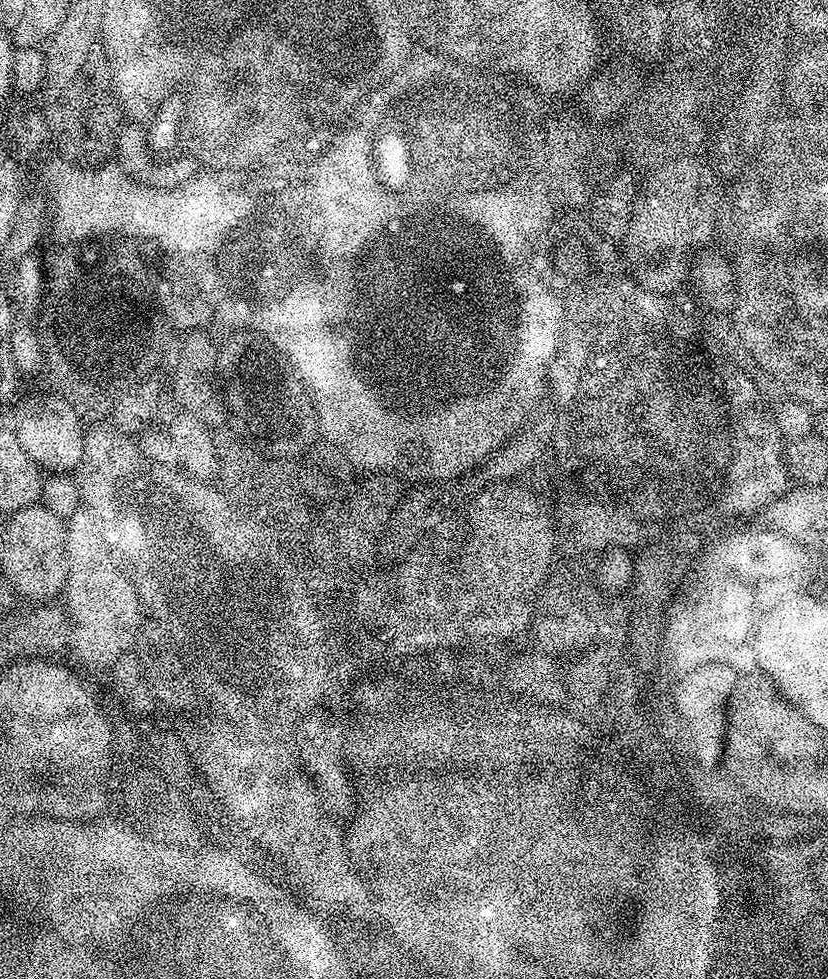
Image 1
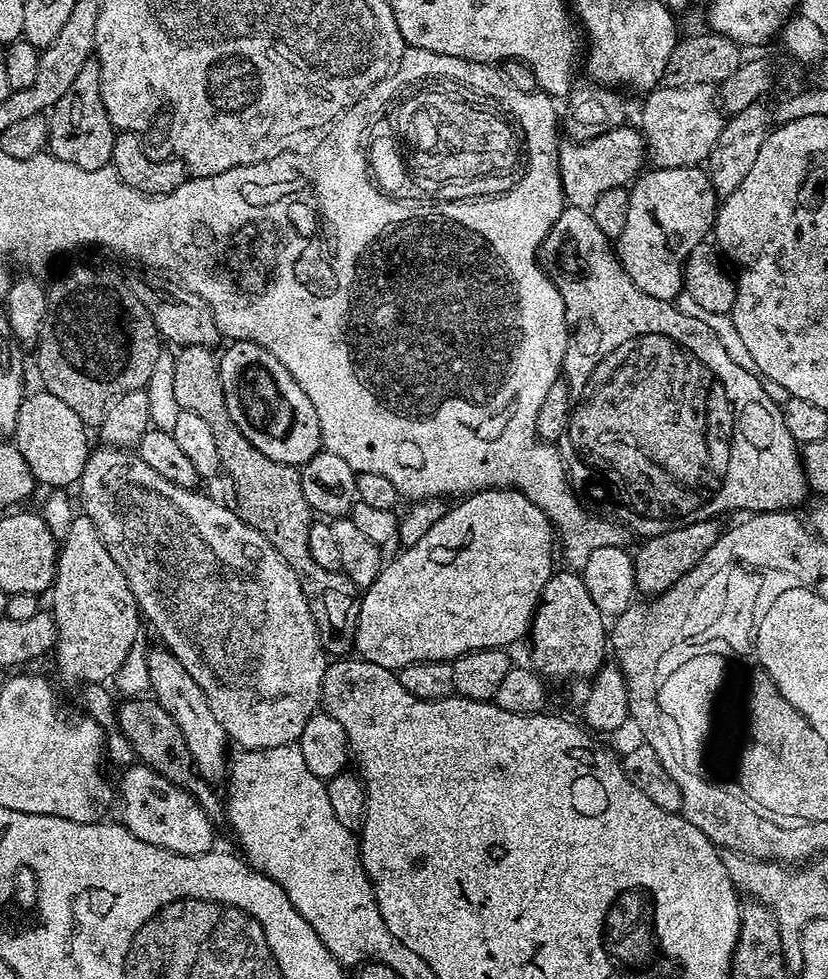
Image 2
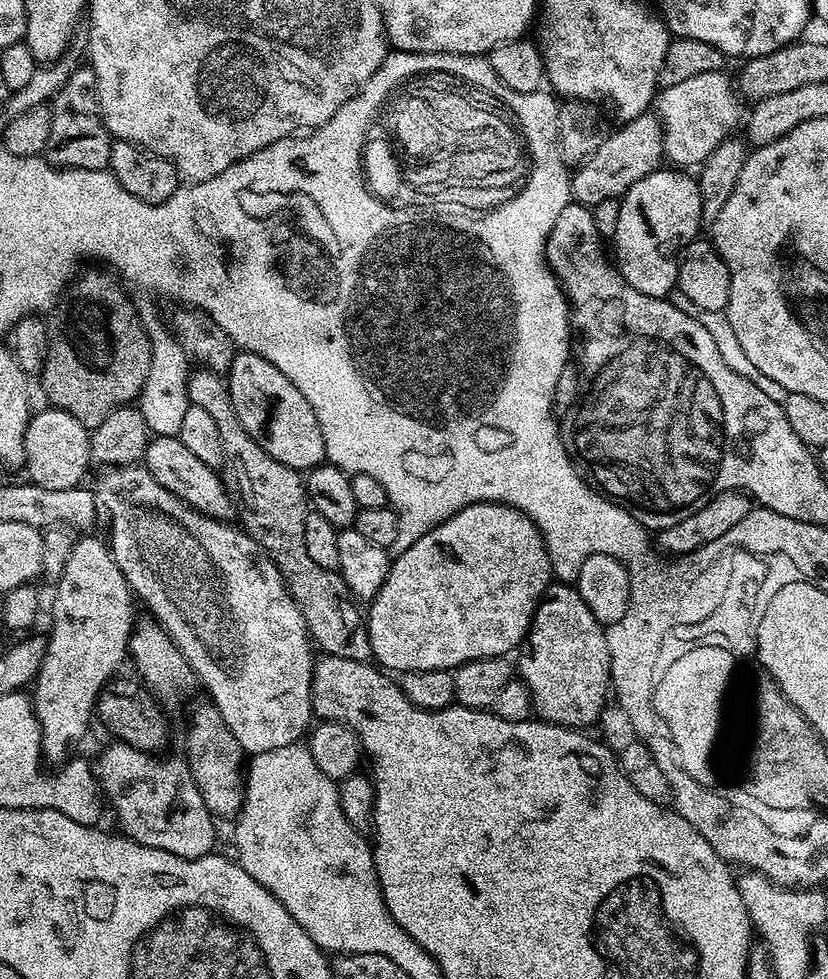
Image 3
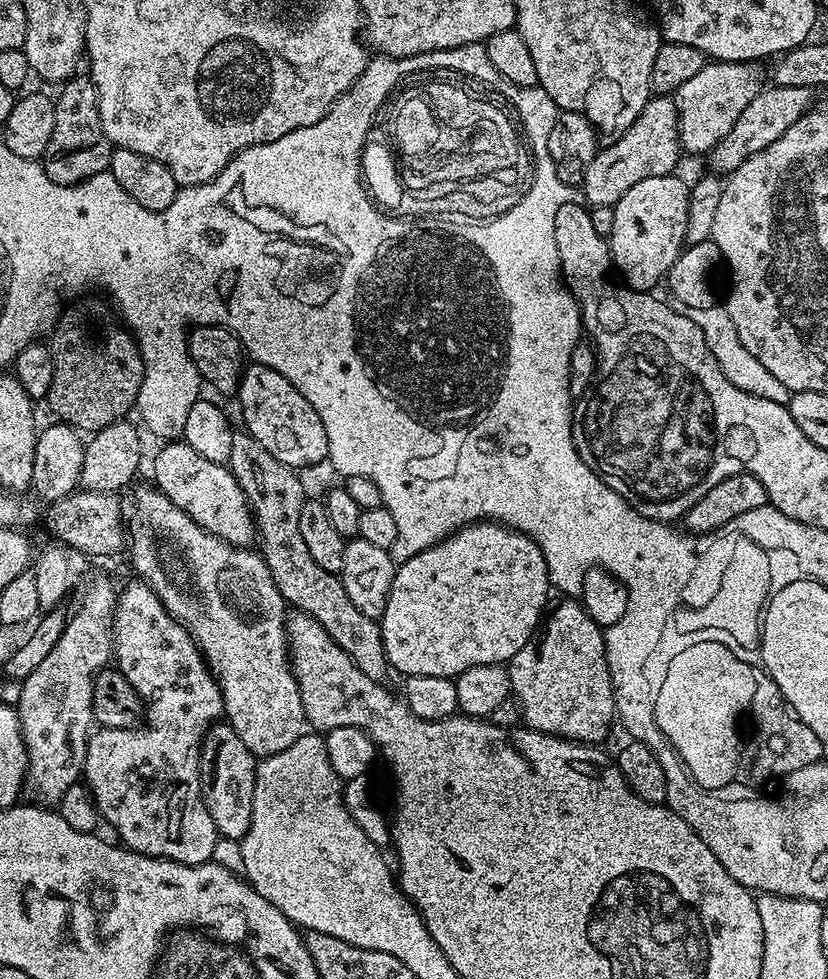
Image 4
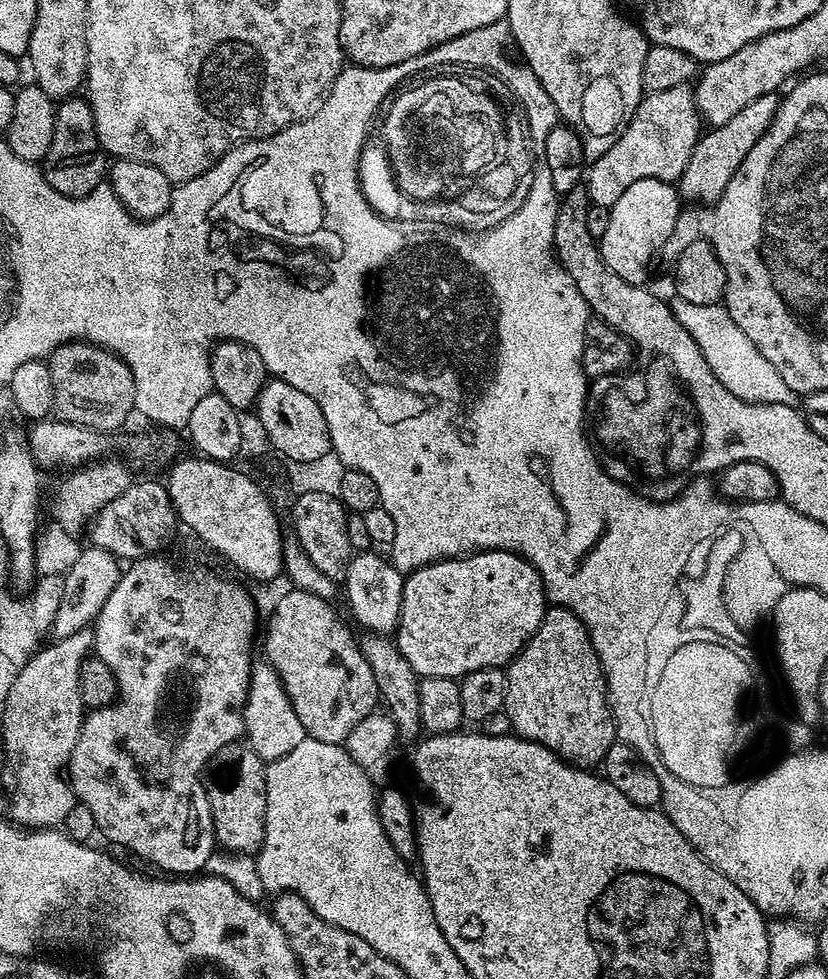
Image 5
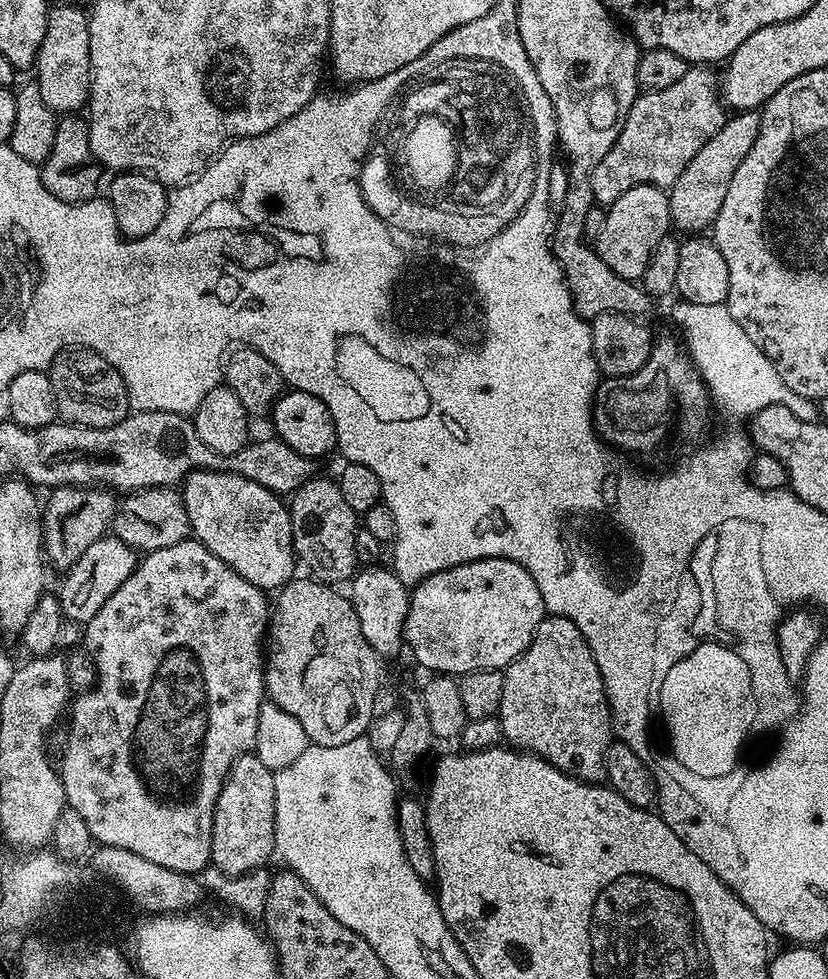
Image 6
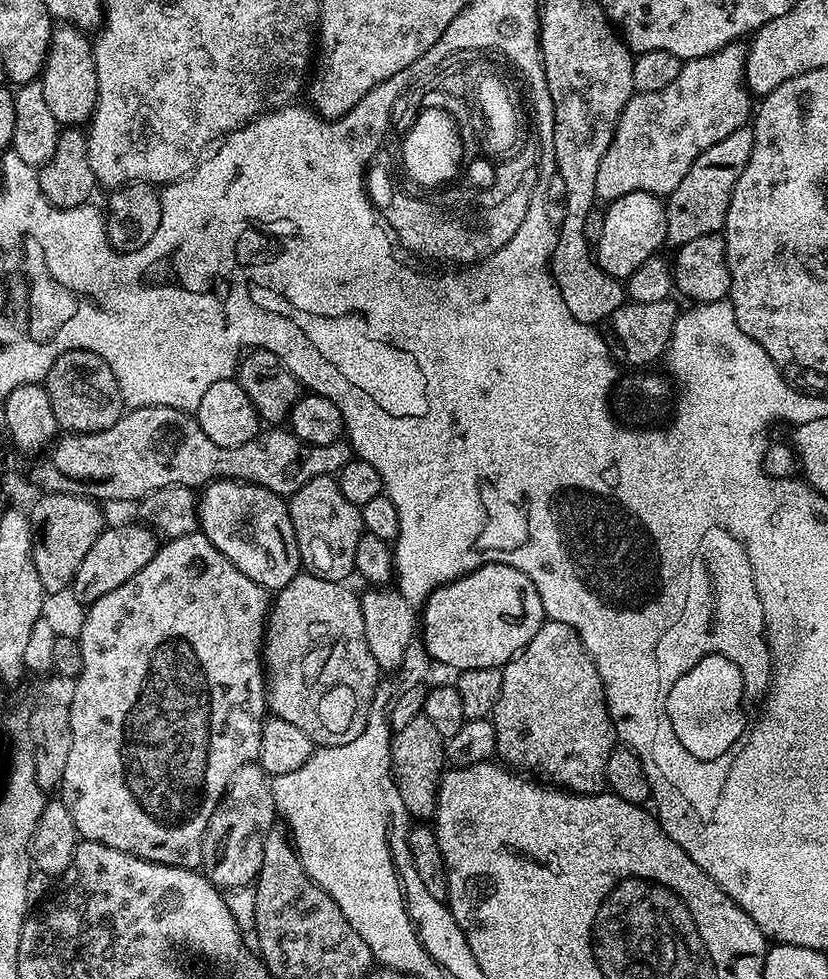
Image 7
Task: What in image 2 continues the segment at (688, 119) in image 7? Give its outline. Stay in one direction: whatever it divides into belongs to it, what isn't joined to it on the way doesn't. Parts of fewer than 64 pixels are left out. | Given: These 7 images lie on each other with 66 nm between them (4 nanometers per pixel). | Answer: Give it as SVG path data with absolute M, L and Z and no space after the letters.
M635 127L615 128L593 140L561 143L558 166L564 199L571 207L590 210L606 190L631 185L641 175L643 164L646 164L644 137Z

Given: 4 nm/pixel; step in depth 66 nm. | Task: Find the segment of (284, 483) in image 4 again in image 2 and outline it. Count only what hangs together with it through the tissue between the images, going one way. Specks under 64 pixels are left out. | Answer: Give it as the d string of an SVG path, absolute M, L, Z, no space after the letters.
M186 346L175 353L172 361L174 370L174 398L181 410L187 410L206 418L210 422L210 431L214 434L214 443L218 445L218 458L220 459L221 473L228 475L228 484L232 487L232 496L236 499L234 510L254 530L258 530L286 558L286 566L294 570L298 582L302 586L302 594L310 606L310 614L316 623L316 629L320 635L320 644L325 653L332 658L344 658L353 651L356 643L356 627L358 626L358 614L360 613L361 589L355 582L343 572L334 570L322 570L318 562L310 554L310 526L314 523L312 507L306 502L306 494L302 494L302 482L300 481L299 467L274 462L274 458L266 458L262 450L258 450L238 430L234 418L230 418L230 410L226 410L226 398L222 394L222 378L220 377L220 362L217 353L211 348L202 346Z

